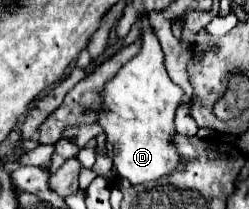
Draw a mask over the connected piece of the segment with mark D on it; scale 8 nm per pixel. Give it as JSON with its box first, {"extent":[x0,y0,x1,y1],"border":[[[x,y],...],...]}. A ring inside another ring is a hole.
{"extent":[99,23,183,185],"border":[[[145,23],[141,51],[105,85],[103,111],[99,115],[99,125],[107,135],[107,143],[113,147],[113,165],[131,185],[165,177],[181,165],[181,155],[177,153],[173,137],[177,133],[175,113],[183,95],[183,89],[167,75],[161,45]]]}

